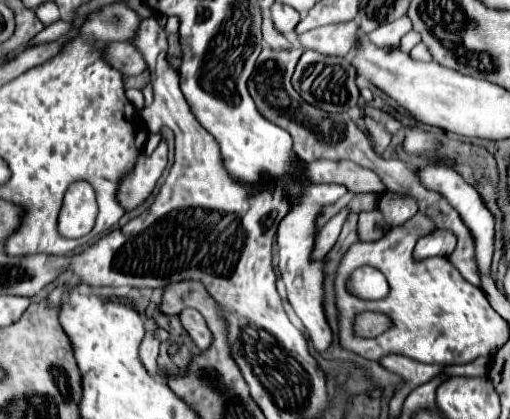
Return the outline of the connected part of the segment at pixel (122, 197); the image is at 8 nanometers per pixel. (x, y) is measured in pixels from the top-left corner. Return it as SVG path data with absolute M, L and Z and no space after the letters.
M165 141L159 143L153 155L141 153L137 157L133 171L121 177L121 183L117 189L117 201L125 207L125 213L137 209L139 205L147 201L147 197L153 193L155 183L161 177L165 167L167 167L167 143Z

